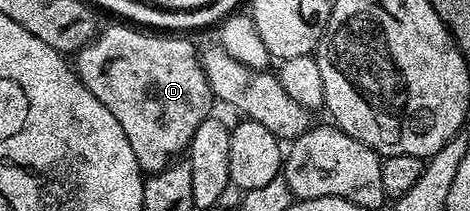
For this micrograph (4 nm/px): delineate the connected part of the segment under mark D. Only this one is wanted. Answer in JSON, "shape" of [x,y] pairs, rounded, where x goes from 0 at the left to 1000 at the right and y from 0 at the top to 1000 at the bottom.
{"shape":[[[270,109],[260,114],[236,118],[221,156],[219,142],[204,152],[166,237],[155,322],[177,379],[179,412],[198,431],[198,450],[206,450],[206,469],[215,469],[215,488],[240,526],[240,564],[257,583],[257,621],[266,621],[266,659],[274,659],[274,697],[283,697],[283,735],[291,735],[296,796],[319,829],[366,777],[406,682],[411,621],[428,602],[438,555],[451,550],[453,464],[426,256],[419,232],[415,251],[411,199],[389,180],[396,171],[349,166],[338,147],[306,147]]]}

